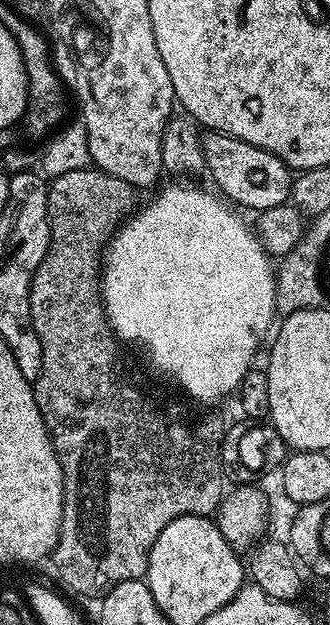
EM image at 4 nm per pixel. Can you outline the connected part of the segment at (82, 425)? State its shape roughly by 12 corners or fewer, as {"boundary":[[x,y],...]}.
{"boundary":[[48,186],[34,399],[78,594],[145,579],[224,499],[227,423],[173,422],[118,366],[100,267],[135,187]]}

